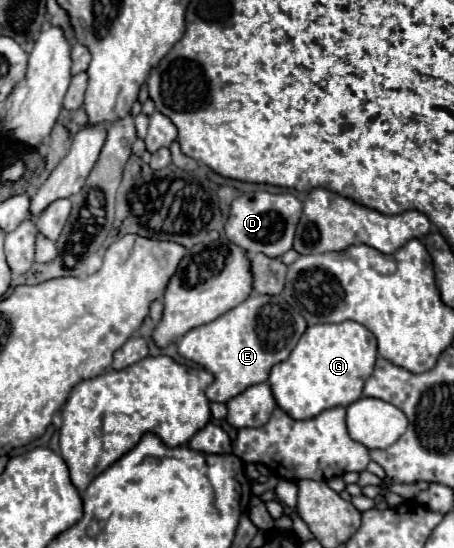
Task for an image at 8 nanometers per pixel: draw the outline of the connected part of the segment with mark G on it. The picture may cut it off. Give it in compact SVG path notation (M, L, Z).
M354 322L340 324L316 324L308 326L292 350L290 358L276 364L270 372L270 388L278 408L296 420L318 416L322 410L336 406L350 406L362 396L364 382L370 378L376 362L376 338L374 334Z

